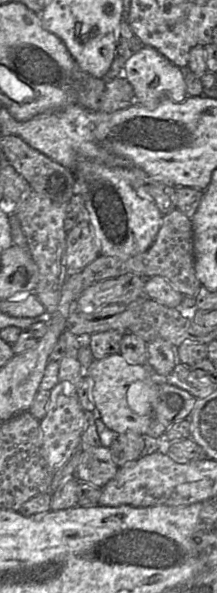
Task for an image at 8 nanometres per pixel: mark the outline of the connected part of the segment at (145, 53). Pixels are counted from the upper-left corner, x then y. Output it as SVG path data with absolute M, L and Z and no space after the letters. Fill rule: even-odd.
M144 45L139 51L126 59L124 74L133 87L135 102L147 108L155 108L163 99L180 103L187 97L183 70L151 46Z

